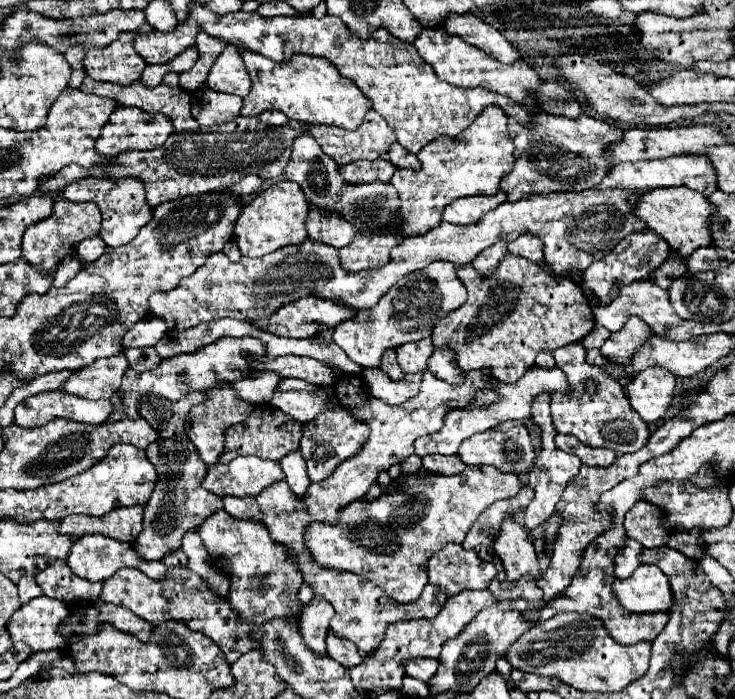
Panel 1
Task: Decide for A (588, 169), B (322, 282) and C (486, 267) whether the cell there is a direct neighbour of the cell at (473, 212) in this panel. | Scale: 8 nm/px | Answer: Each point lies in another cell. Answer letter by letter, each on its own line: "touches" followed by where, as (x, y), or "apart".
A: touches (504, 193)
B: touches (477, 219)
C: apart

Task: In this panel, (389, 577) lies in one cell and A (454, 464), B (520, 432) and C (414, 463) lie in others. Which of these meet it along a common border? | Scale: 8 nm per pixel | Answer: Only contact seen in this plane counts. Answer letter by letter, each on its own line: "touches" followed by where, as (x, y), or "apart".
A: touches (445, 474)
B: touches (497, 468)
C: touches (412, 472)

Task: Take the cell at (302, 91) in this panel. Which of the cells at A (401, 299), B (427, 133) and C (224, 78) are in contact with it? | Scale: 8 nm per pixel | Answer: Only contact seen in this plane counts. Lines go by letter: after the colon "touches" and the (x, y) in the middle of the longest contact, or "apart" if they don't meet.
A: apart
B: touches (314, 56)
C: touches (247, 72)

